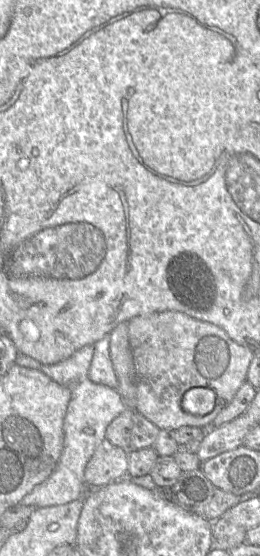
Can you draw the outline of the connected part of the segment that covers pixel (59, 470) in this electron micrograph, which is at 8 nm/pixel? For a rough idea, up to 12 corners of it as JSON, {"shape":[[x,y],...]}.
{"shape":[[94,345],[46,365],[16,364],[68,387],[64,444],[50,476],[17,505],[43,508],[86,495],[85,467],[128,407],[89,379]]}

